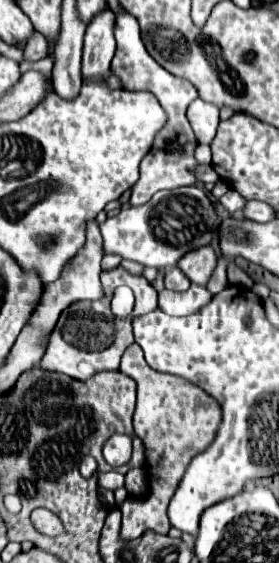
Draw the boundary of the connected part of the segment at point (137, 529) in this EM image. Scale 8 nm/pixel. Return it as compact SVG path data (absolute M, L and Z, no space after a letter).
M130 344L122 356L120 362L120 370L134 378L138 384L138 402L136 402L136 412L134 412L134 436L138 436L144 442L144 456L146 456L146 476L148 476L148 492L140 498L136 496L128 496L124 502L118 504L120 512L122 512L122 538L138 538L142 536L146 530L152 530L148 526L158 526L158 502L160 498L164 498L164 506L168 506L170 498L174 496L174 490L178 488L178 482L182 480L182 474L186 472L186 466L190 464L192 456L196 456L198 452L202 452L212 440L214 440L214 432L222 420L222 412L218 408L218 404L198 386L190 384L188 380L180 378L180 376L172 376L172 374L156 372L146 364L142 348L138 344Z

